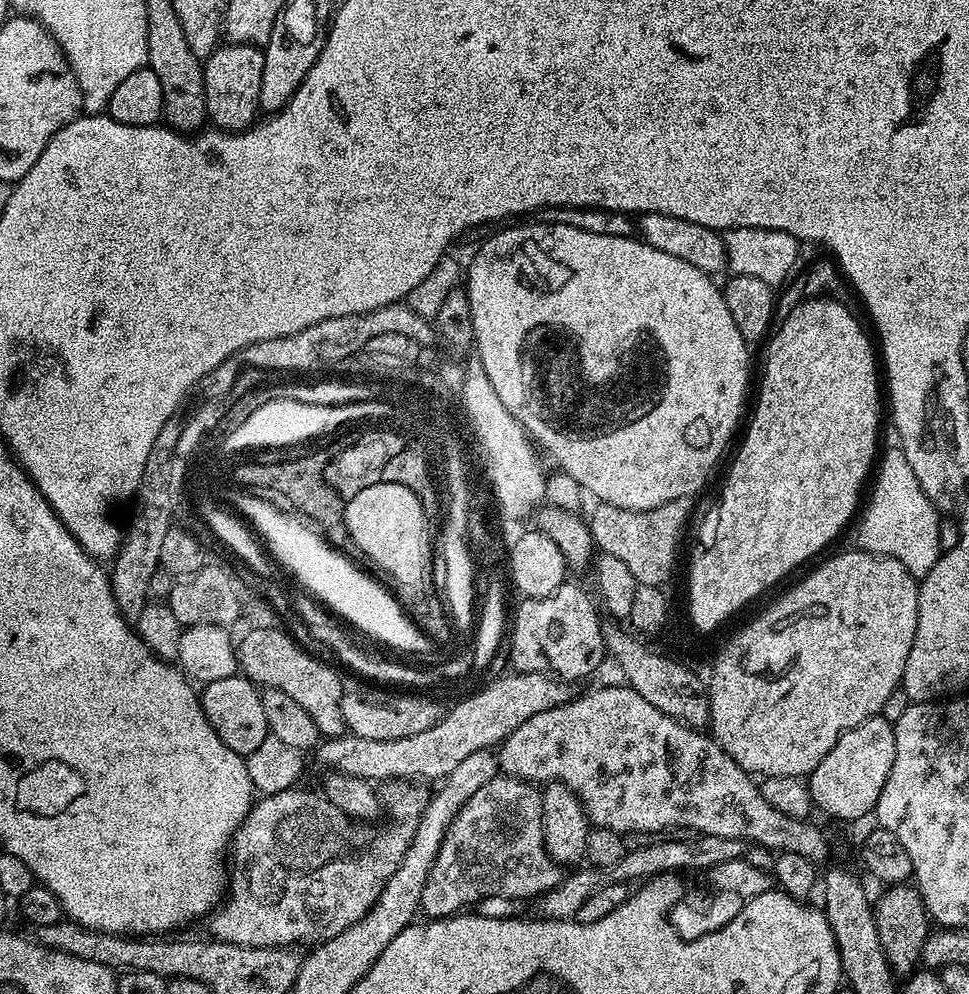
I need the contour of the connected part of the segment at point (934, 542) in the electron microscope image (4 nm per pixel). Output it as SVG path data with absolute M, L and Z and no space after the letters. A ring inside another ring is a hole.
M892 446L885 452L883 449L871 484L872 497L869 498L868 505L866 500L855 521L855 547L872 556L894 558L902 562L902 566L906 566L906 570L910 570L910 574L917 578L930 574L930 570L934 570L934 562L938 562L942 555L938 546L942 516L930 498L926 498L918 478L914 478L914 470L910 470L910 462L906 462L906 454L902 449L898 446Z

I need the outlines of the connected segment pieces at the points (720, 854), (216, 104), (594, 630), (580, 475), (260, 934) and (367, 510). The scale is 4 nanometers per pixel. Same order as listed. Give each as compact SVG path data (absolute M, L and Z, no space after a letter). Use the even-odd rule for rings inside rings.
M700 834L694 836L690 842L660 842L654 843L651 846L639 847L638 850L627 851L620 863L614 868L609 869L607 872L605 869L601 869L595 866L584 866L575 869L566 880L562 881L558 886L552 890L547 889L542 896L539 897L538 903L540 903L539 912L545 919L573 919L579 906L585 902L586 898L593 893L594 890L600 889L602 885L606 885L610 882L613 883L629 883L632 880L645 880L656 875L665 875L673 872L683 872L686 868L703 868L703 870L709 870L716 865L720 865L722 862L728 862L732 860L739 860L747 853L747 843L740 839L722 838L721 835L706 835Z
M221 43L203 61L208 120L217 129L243 132L253 127L260 112L264 49L255 44ZM256 116L256 117L255 117ZM253 119L253 120L252 120Z
M566 582L549 596L521 599L510 620L511 667L517 672L547 672L565 682L590 675L606 660L606 653L602 616L590 592L589 596L586 589Z
M537 222L504 228L473 254L466 291L470 298L475 355L485 367L486 375L506 410L541 449L544 447L560 463L557 464L559 471L570 474L587 495L589 492L597 496L595 499L599 503L622 506L626 510L650 510L666 502L692 498L719 462L744 408L750 346L742 334L738 334L738 326L734 326L734 317L726 306L721 285L712 280L715 279L698 270L698 266L690 266L690 262L682 262L682 258L673 258L671 254L662 254L662 250L654 250L654 246L639 238L586 234L586 230L569 224ZM559 400L564 403L561 408L556 405Z
M300 786L287 788L278 794L270 794L269 796L260 796L253 803L252 808L248 812L248 817L242 821L236 835L232 837L230 845L230 895L223 901L222 906L217 907L211 913L212 920L211 935L217 941L226 943L240 944L242 947L254 948L283 948L285 946L296 946L299 940L312 940L319 942L328 940L331 936L336 936L342 930L346 930L350 926L354 926L354 922L360 919L376 905L376 900L382 894L382 890L386 886L386 882L390 878L390 874L394 874L394 870L398 870L398 866L402 862L402 858L406 854L406 850L410 846L414 838L416 824L420 821L420 814L424 811L426 796L419 792L416 786L392 786L400 788L392 788L386 792L386 808L392 811L392 816L397 820L397 824L388 824L385 828L380 828L377 832L348 832L348 827L354 824L352 817L342 814L342 810L338 810L338 806L334 806L321 794L316 792L303 792Z
M383 480L360 490L350 498L344 510L346 526L357 549L363 555L365 552L386 575L393 576L404 590L430 584L434 577L434 570L428 567L428 539L433 533L419 498L416 490Z

